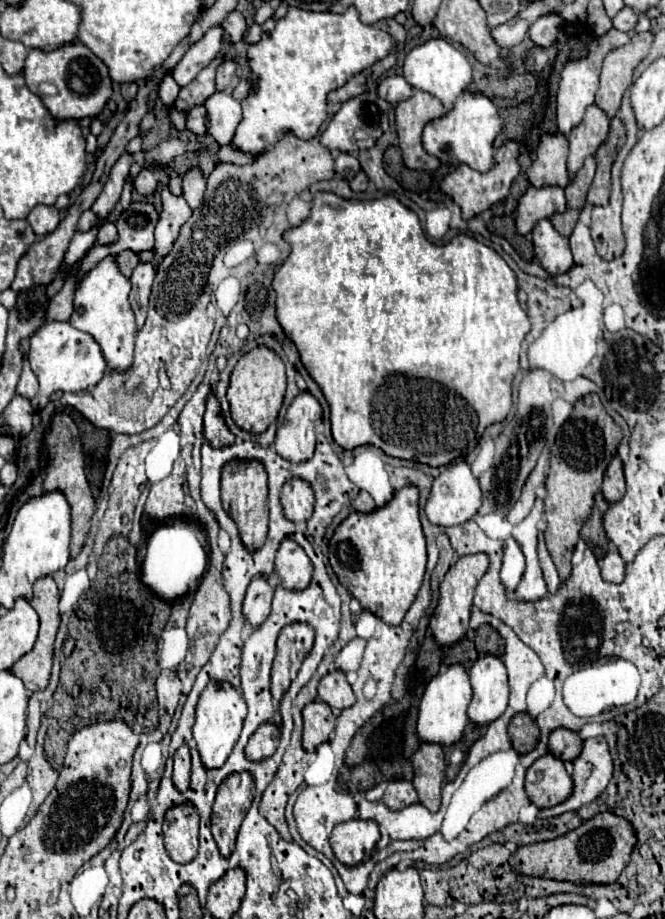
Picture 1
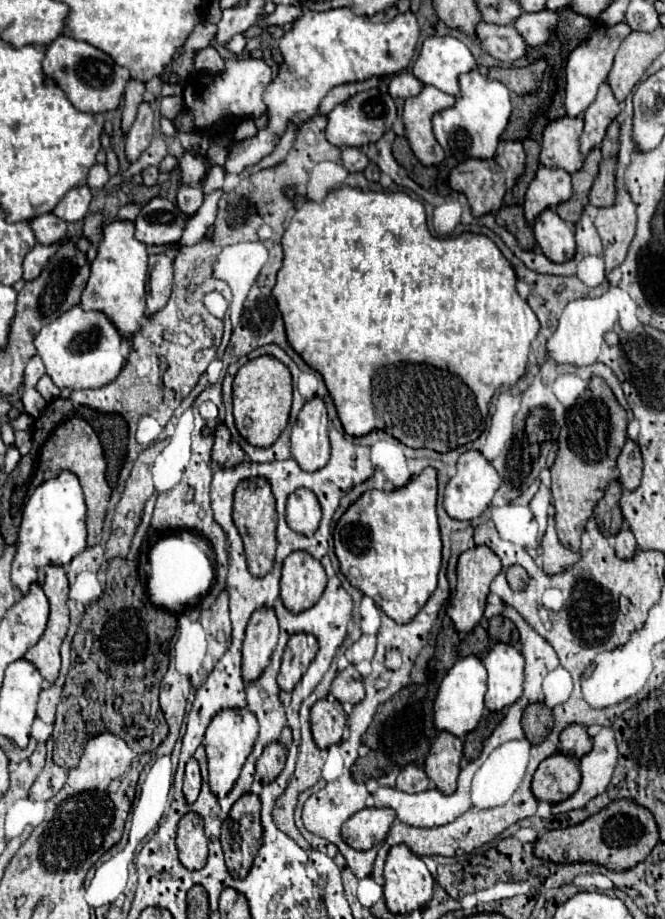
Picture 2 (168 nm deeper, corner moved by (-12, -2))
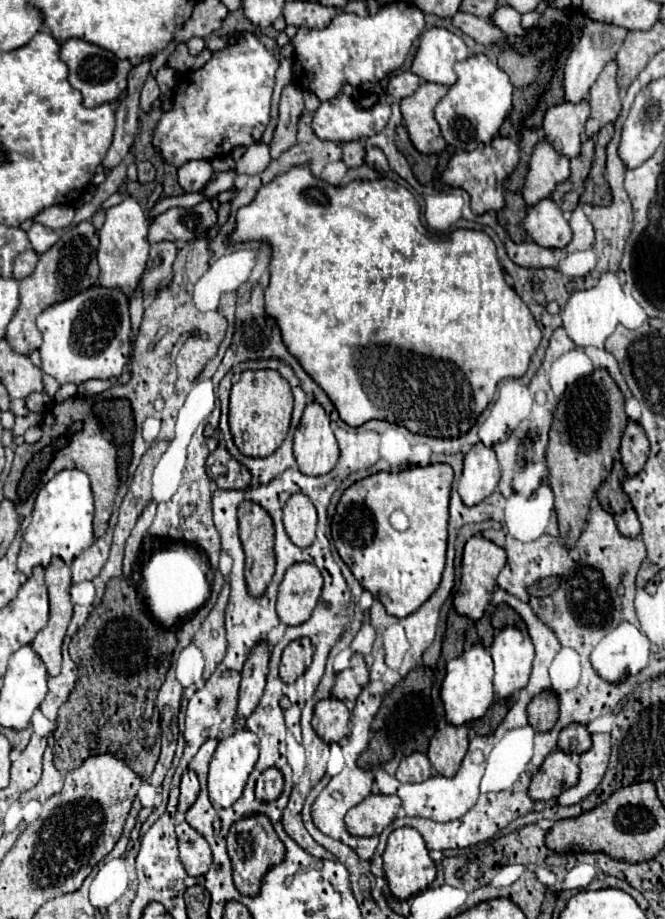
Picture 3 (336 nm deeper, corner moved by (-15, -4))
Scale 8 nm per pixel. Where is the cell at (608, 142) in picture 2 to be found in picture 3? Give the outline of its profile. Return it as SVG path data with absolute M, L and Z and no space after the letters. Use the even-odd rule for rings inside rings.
M606 124L598 136L596 136L596 154L592 162L592 170L588 174L588 180L584 184L584 194L582 194L582 204L592 204L592 206L608 206L612 202L610 186L604 178L606 172L606 146L612 140L614 134L614 124Z

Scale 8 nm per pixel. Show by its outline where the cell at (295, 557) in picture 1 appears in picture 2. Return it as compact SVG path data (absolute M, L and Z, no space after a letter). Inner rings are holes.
M293 552L283 562L283 576L281 576L281 600L283 606L299 614L313 606L327 584L325 570L321 562L305 552Z

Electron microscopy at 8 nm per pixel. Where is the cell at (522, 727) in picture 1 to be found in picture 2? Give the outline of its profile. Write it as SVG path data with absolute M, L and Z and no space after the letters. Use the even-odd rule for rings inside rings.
M543 702L529 704L523 710L523 730L531 744L539 744L545 740L545 736L553 728L553 714L551 708L547 708Z

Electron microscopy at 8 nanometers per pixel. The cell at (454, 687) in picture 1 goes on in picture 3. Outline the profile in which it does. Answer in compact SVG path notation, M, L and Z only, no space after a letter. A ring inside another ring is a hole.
M472 646L462 656L454 658L446 666L446 678L442 682L440 698L446 710L446 722L452 726L462 726L472 720L480 720L494 702L492 690L492 658L484 646Z

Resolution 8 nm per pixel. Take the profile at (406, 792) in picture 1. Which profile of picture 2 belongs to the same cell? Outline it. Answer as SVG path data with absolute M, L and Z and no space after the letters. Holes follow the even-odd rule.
M407 764L397 776L397 788L403 792L415 794L431 788L431 780L423 768L419 768L417 764Z

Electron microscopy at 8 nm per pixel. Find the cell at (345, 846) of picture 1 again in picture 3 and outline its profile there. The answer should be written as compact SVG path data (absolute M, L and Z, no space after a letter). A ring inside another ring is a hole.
M370 794L358 806L350 808L346 814L346 828L352 836L380 836L386 826L392 824L400 810L398 796Z

